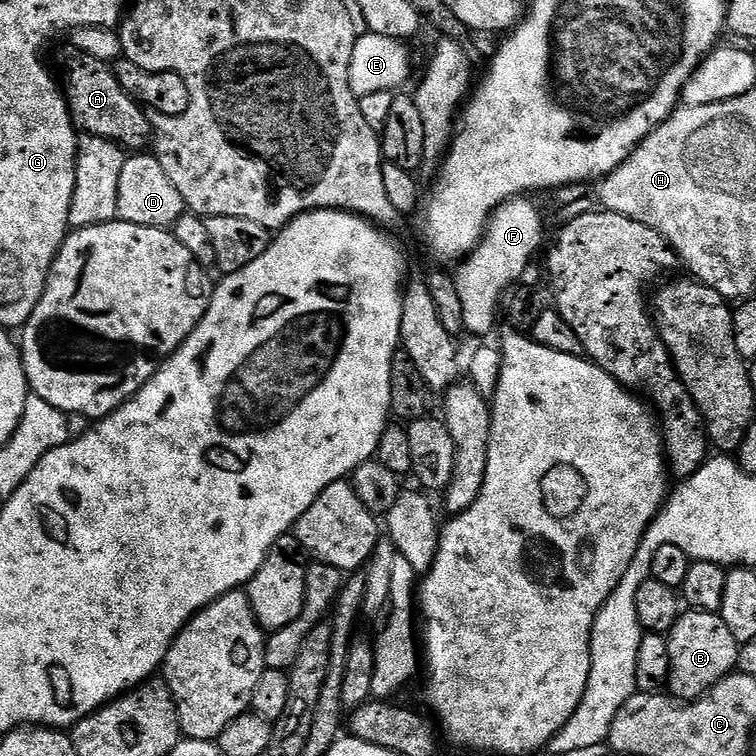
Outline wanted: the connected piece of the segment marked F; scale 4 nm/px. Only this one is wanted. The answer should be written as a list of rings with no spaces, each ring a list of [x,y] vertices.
[[[531,199],[507,200],[501,208],[496,209],[478,247],[472,251],[471,256],[464,257],[457,267],[461,267],[460,269],[455,269],[458,295],[466,321],[465,333],[473,332],[476,336],[484,336],[495,326],[496,315],[499,312],[501,315],[502,305],[510,289],[523,281],[520,279],[523,278],[528,263],[535,258],[536,251],[544,240],[544,224],[540,221],[540,212],[528,200]]]

